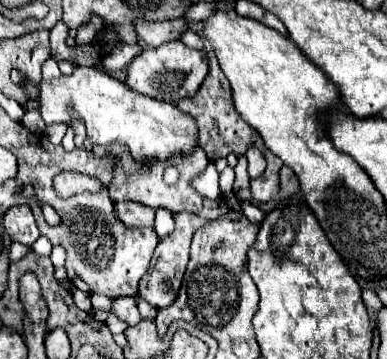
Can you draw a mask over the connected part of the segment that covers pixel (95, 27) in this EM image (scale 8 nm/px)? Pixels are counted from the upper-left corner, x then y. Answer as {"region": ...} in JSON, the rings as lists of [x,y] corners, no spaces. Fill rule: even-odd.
{"region":[[[94,18],[94,24],[86,26],[84,30],[78,30],[76,34],[76,46],[82,46],[82,44],[90,44],[92,42],[92,36],[102,28],[102,20]]]}

